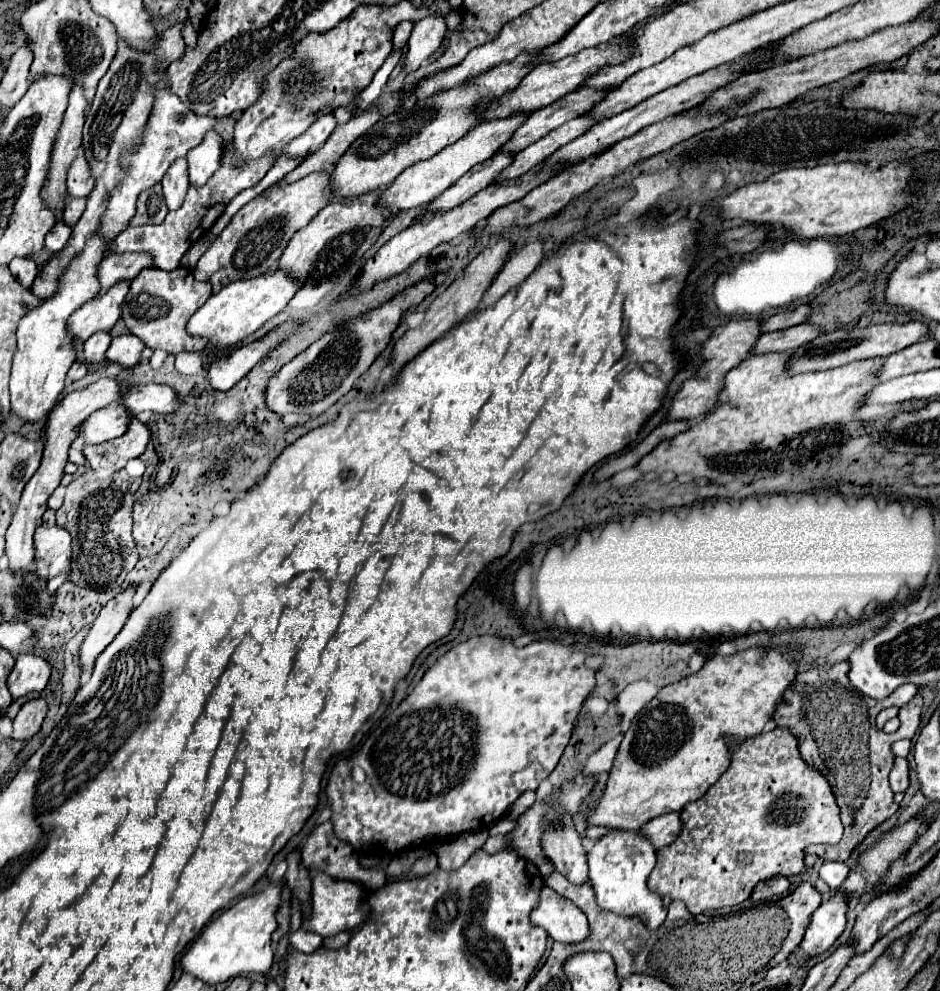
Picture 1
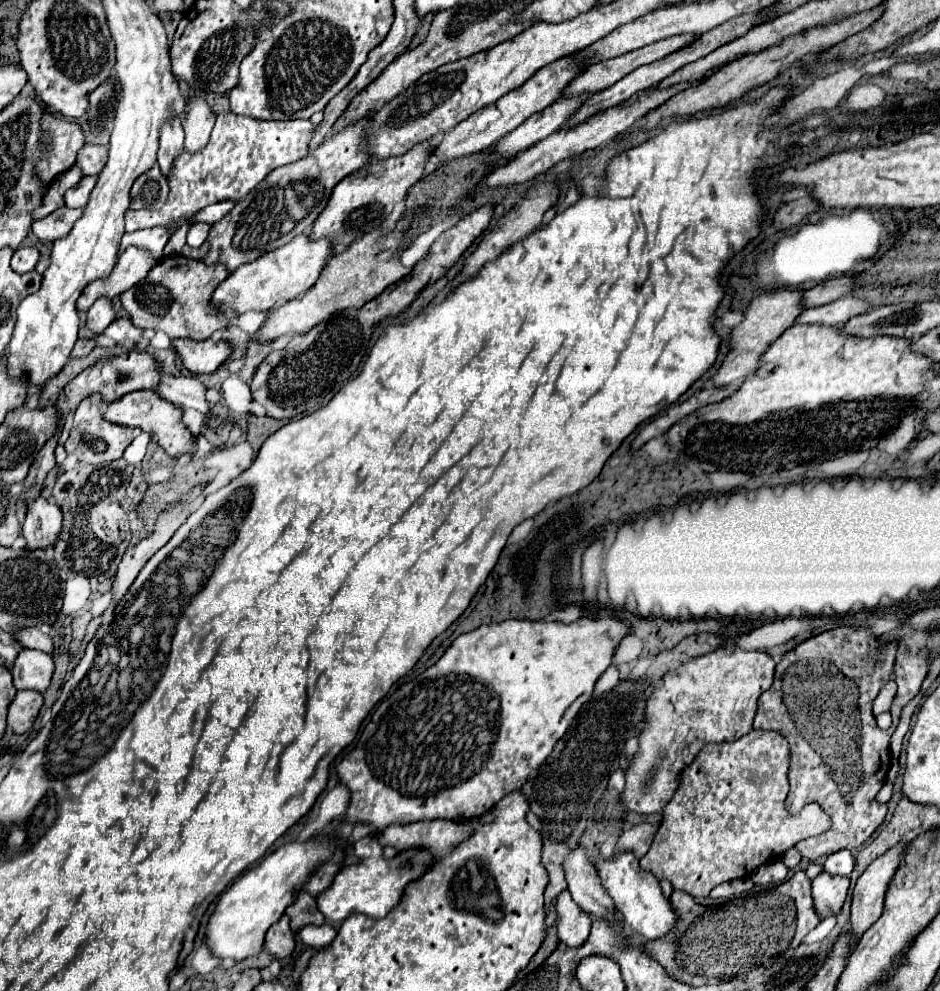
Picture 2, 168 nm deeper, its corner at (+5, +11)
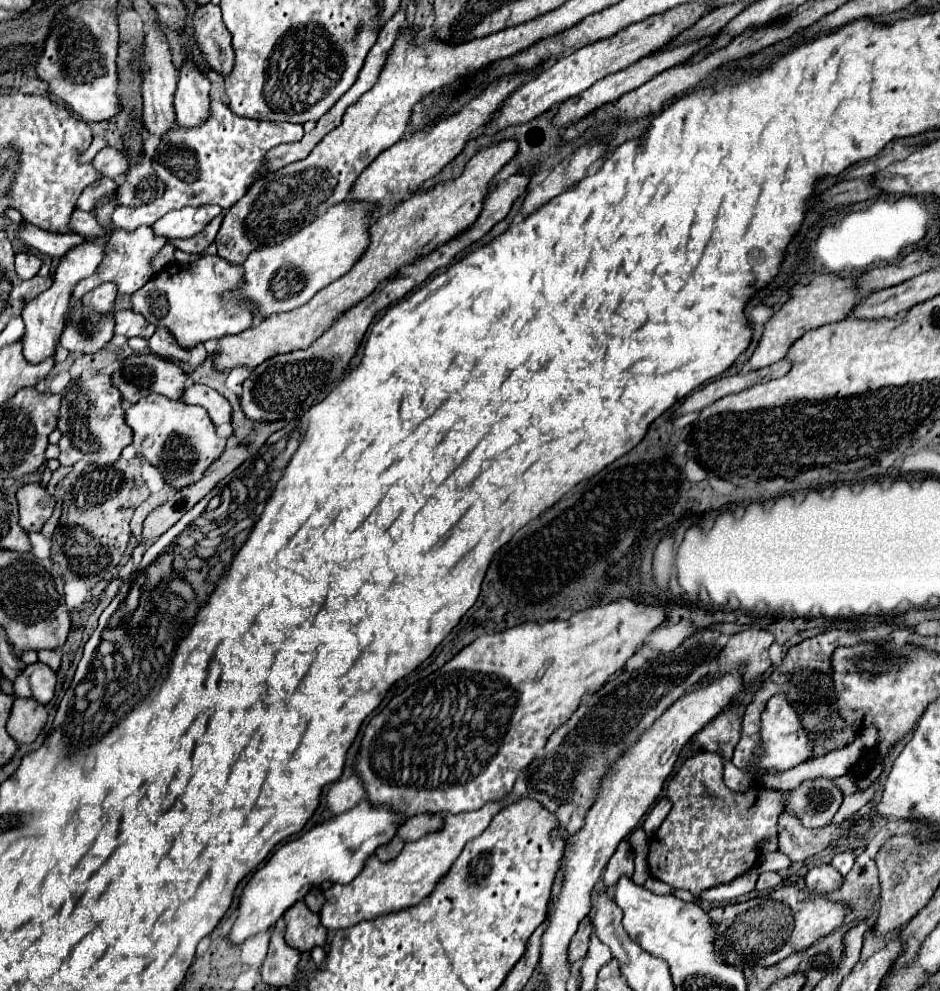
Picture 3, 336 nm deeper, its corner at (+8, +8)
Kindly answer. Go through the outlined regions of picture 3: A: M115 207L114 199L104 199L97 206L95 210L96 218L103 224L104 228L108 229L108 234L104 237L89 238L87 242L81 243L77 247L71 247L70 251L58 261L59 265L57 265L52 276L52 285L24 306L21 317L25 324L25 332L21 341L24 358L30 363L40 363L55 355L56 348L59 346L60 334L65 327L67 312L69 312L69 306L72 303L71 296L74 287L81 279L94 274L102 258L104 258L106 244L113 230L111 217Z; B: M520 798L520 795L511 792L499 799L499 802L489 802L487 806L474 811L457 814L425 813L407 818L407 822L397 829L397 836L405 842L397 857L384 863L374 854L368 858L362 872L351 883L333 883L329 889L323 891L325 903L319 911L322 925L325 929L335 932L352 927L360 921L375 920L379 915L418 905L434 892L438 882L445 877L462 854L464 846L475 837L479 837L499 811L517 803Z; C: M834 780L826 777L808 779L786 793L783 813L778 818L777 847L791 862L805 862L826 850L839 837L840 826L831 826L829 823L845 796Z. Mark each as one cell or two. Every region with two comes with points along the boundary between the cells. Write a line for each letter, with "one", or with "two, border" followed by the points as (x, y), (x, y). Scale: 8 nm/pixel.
A: one
B: two, border (443, 814), (442, 824), (435, 830), (427, 832), (417, 839), (405, 842)
C: two, border (783, 811), (788, 810), (808, 828), (829, 825)

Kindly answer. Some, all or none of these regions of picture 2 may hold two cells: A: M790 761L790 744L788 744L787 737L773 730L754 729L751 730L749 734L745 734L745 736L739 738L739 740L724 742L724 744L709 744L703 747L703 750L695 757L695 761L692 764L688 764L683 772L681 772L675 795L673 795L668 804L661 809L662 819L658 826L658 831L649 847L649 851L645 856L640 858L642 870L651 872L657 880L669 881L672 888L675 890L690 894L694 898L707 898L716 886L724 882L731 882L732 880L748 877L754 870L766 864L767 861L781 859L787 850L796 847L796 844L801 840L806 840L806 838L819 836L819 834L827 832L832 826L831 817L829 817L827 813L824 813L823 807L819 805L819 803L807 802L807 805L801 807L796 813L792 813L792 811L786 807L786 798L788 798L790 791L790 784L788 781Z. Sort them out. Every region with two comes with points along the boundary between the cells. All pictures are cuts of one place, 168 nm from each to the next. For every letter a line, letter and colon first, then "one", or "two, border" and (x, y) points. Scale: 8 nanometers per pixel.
A: one

